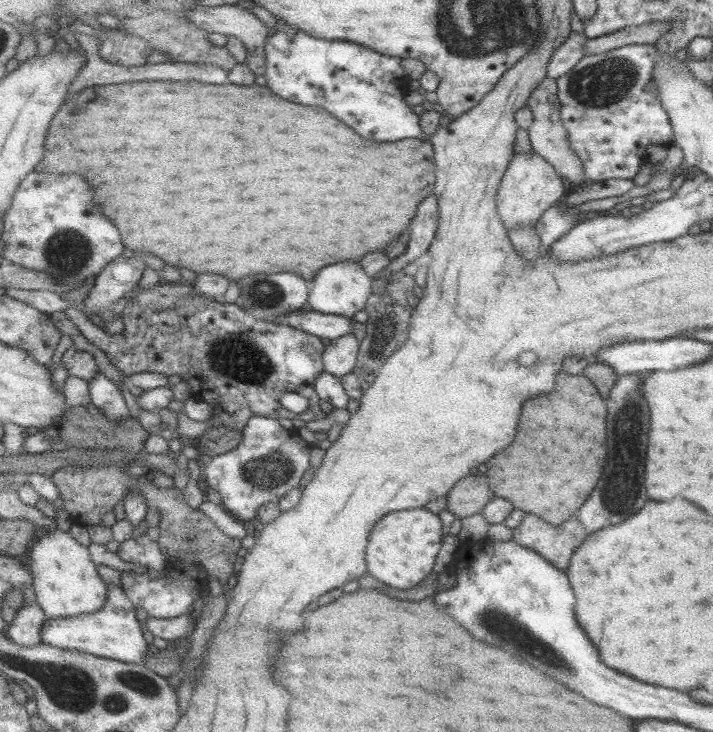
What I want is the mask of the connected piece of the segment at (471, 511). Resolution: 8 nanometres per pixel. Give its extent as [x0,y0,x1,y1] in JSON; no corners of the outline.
[446,475,495,520]

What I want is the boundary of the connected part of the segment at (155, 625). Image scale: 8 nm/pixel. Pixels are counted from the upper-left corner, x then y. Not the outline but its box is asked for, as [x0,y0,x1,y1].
[143,614,197,642]

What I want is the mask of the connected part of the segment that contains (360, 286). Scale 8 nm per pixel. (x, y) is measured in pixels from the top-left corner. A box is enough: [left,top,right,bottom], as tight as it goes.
[309,261,375,316]

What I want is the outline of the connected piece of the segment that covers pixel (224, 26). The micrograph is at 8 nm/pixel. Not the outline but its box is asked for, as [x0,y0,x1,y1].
[187,5,270,76]

